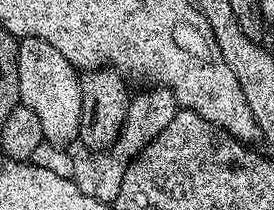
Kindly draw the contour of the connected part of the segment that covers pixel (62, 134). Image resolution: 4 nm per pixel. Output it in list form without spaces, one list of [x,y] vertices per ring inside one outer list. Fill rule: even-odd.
[[[37,38],[19,39],[18,48],[18,88],[20,89],[20,101],[26,108],[38,116],[42,124],[45,142],[53,142],[55,146],[67,147],[68,142],[75,143],[80,136],[80,121],[82,120],[82,92],[80,91],[81,75],[76,67],[54,48],[54,44],[46,44],[46,40]]]

